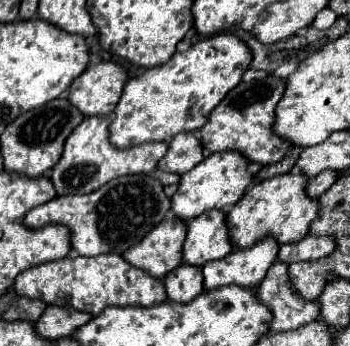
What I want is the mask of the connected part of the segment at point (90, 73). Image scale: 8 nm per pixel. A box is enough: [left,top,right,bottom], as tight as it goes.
[67,63,127,117]

